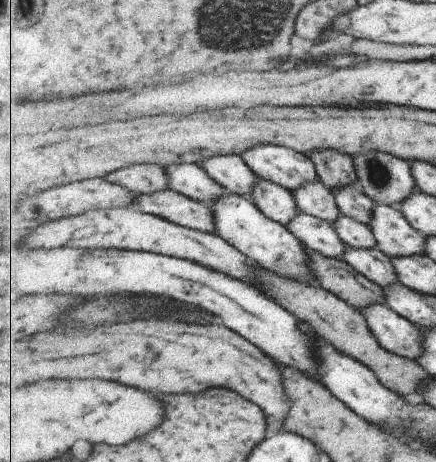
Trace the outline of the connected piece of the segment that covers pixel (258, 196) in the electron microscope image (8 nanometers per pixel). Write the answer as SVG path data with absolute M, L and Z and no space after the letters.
M258 179L250 198L268 216L268 219L287 226L298 213L298 206L291 191L265 179Z

